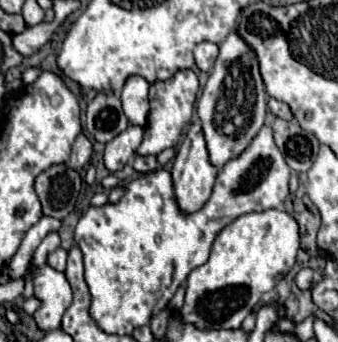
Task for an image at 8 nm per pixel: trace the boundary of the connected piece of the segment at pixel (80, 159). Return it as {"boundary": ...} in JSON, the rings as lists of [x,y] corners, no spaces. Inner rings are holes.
{"boundary":[[[81,133],[81,135],[75,139],[75,143],[73,143],[73,151],[71,151],[69,167],[81,171],[81,169],[91,161],[91,153],[93,153],[91,141]]]}

